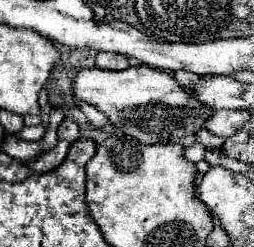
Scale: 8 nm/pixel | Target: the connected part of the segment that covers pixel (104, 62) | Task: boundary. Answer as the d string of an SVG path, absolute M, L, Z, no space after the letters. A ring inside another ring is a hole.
M98 53L96 55L96 67L120 71L120 69L128 67L128 59L124 59L124 55L116 55L116 53Z

